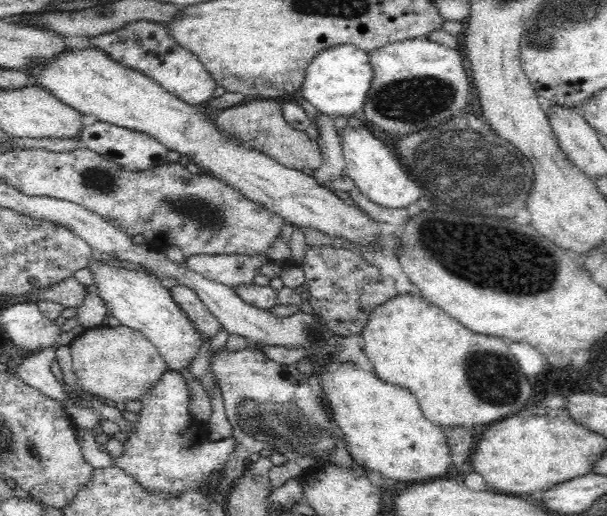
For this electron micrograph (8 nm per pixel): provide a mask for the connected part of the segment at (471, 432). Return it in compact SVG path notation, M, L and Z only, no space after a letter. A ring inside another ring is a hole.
M489 424L470 427L466 425L440 427L442 433L446 435L446 443L450 445L450 461L456 473L462 473L460 465L466 463L470 451L474 449L474 443L488 426Z

